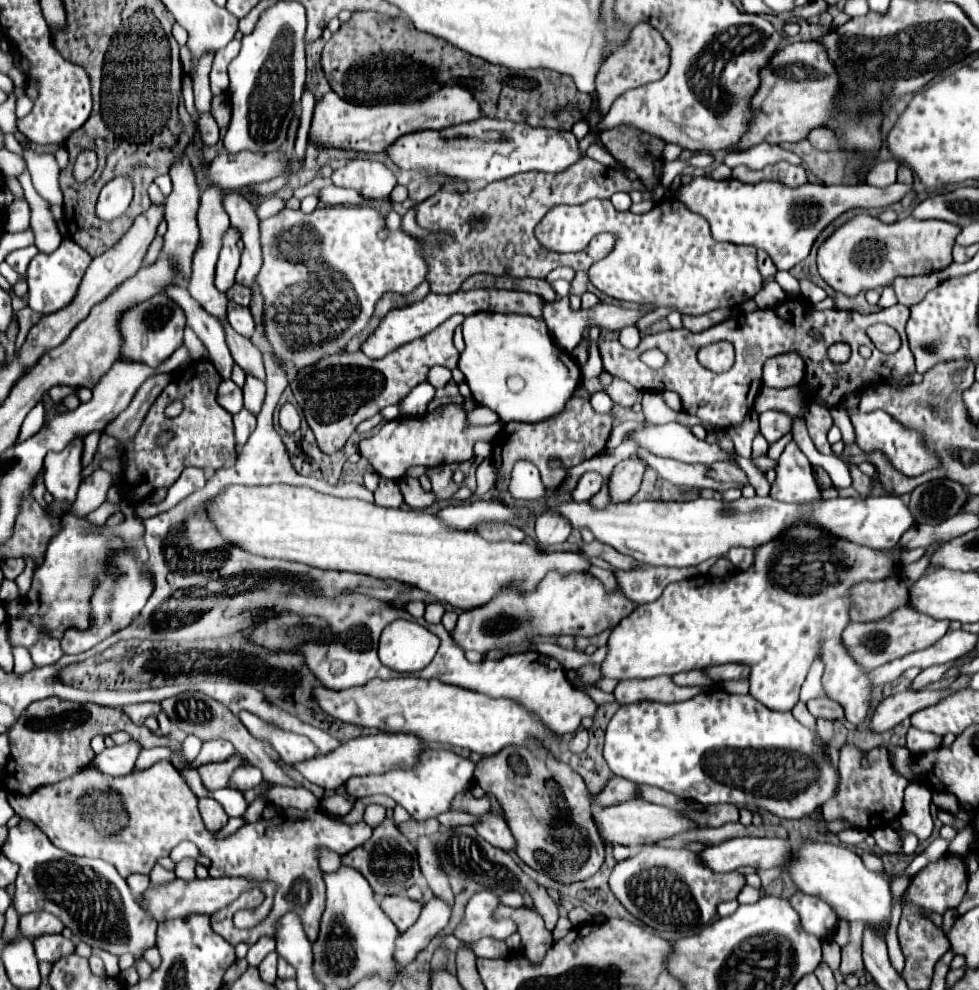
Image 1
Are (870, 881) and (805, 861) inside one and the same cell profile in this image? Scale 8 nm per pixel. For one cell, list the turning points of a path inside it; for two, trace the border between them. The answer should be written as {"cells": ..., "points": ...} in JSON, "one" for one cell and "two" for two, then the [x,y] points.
{"cells":"one","points":[[836,873]]}

